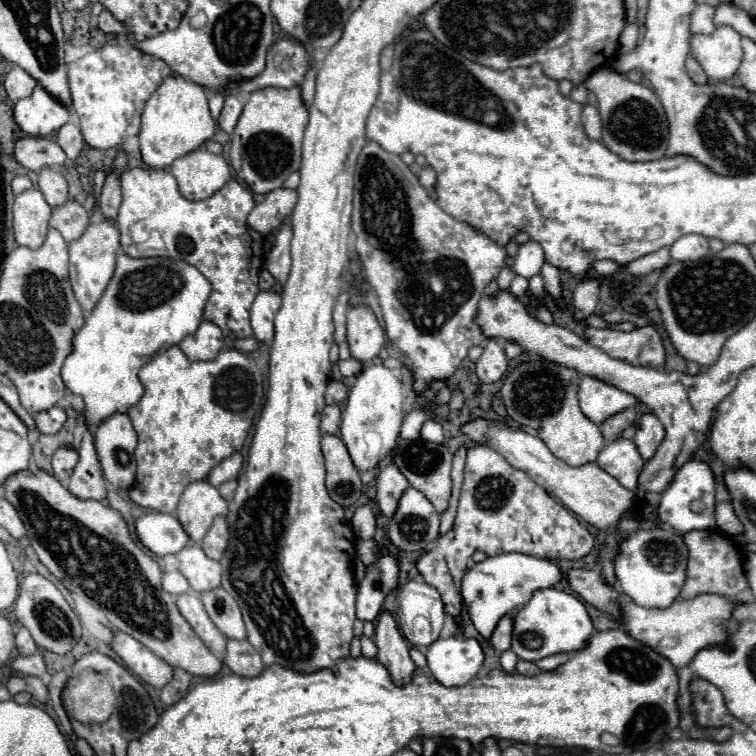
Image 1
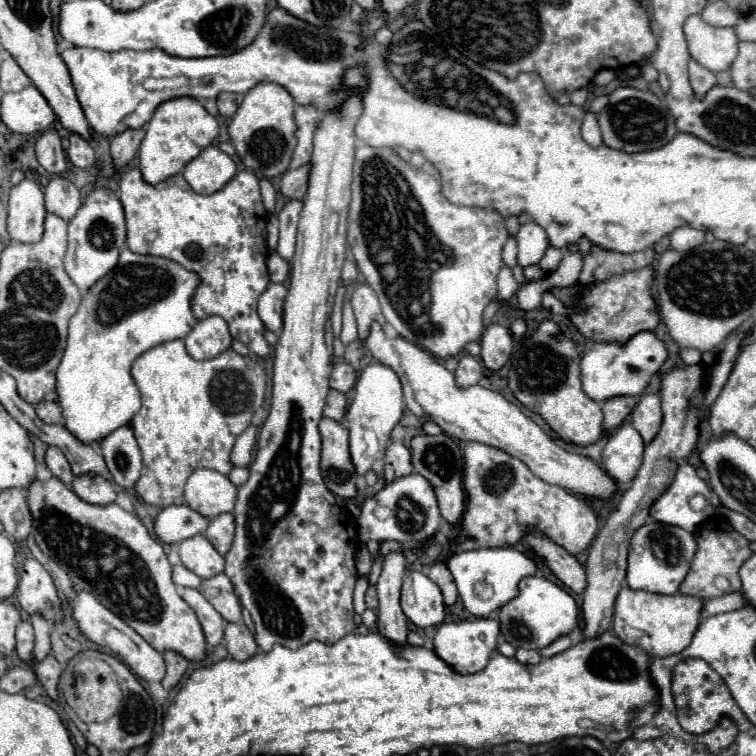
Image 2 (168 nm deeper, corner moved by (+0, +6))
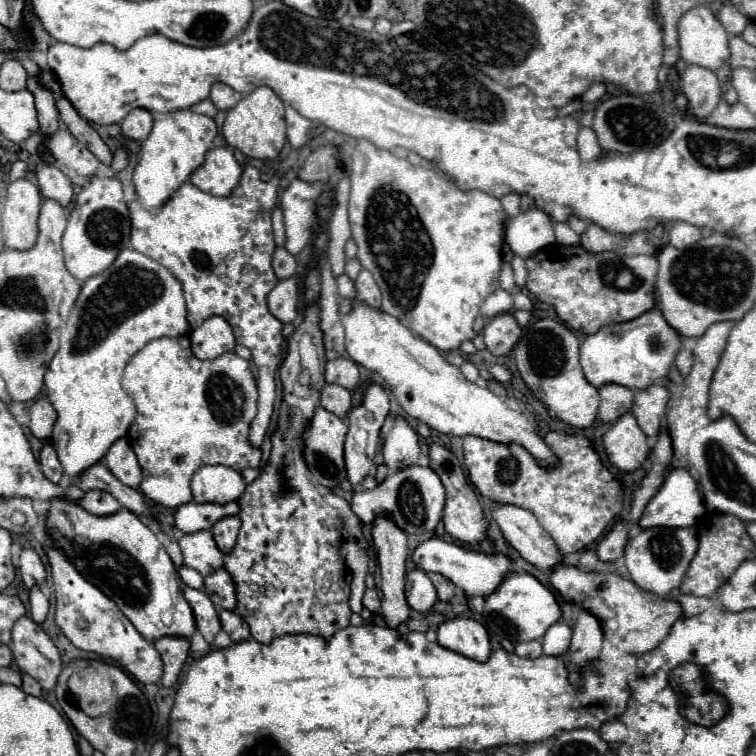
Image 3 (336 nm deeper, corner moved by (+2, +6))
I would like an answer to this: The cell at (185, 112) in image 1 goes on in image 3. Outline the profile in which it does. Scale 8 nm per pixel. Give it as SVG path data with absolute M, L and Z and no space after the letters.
M190 109L172 111L154 121L152 133L142 143L134 169L134 185L140 203L146 205L146 209L158 209L164 201L168 201L168 197L190 177L190 173L202 165L204 153L212 147L216 133L214 119L198 115Z

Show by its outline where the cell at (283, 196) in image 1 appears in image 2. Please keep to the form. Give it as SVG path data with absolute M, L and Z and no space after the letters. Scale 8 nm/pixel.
M310 163L298 167L298 169L290 169L282 175L282 183L280 183L280 191L288 197L288 199L304 199L306 191L308 191L308 173L310 173Z

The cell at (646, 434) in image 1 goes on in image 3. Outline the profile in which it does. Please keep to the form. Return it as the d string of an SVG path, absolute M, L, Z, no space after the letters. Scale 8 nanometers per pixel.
M650 385L644 391L636 393L634 405L632 405L632 415L638 421L638 427L644 431L646 437L656 437L664 417L666 417L666 403L668 403L668 389L662 385Z

